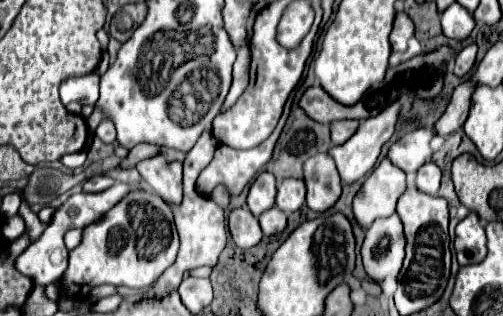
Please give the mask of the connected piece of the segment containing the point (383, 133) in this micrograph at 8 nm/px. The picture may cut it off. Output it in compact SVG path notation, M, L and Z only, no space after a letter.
M394 102L390 106L386 106L378 116L372 116L368 120L362 120L360 122L360 128L356 130L356 134L346 140L342 146L334 146L328 150L328 154L332 156L332 160L336 162L336 168L340 172L340 178L342 178L342 186L348 186L356 180L360 180L362 176L366 176L374 164L376 164L376 158L380 154L380 148L384 146L384 142L390 140L390 136L394 134L394 124L396 124L396 118L398 118L398 112L400 112L400 104Z

